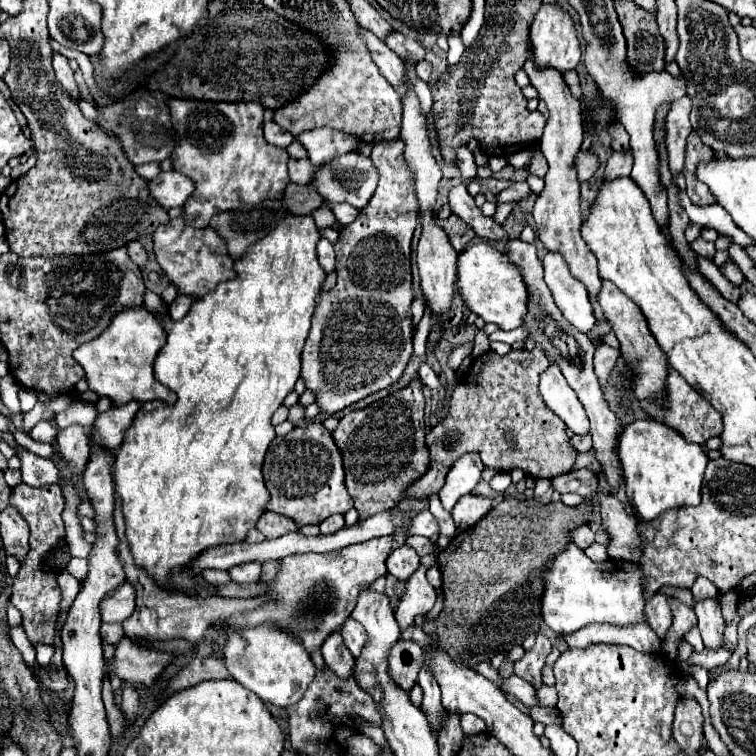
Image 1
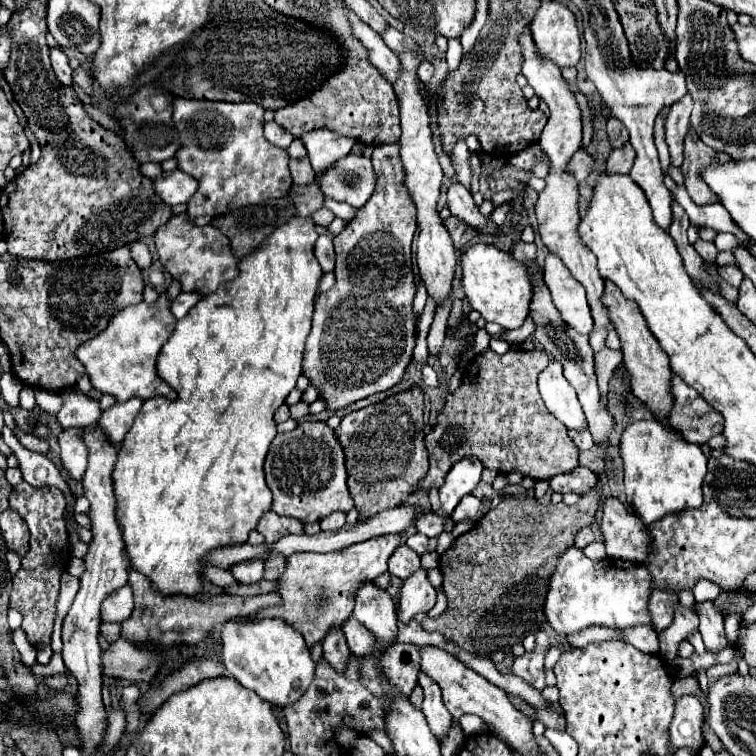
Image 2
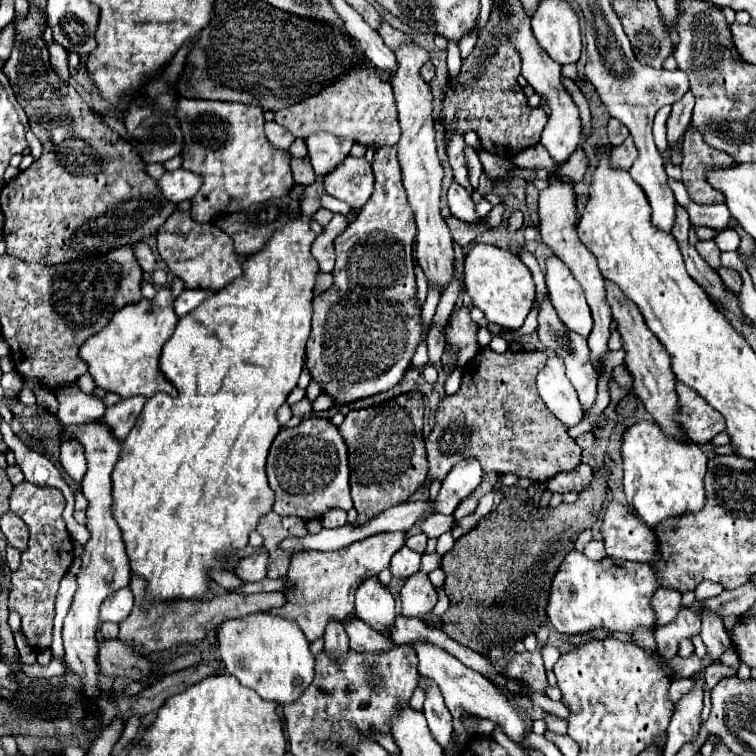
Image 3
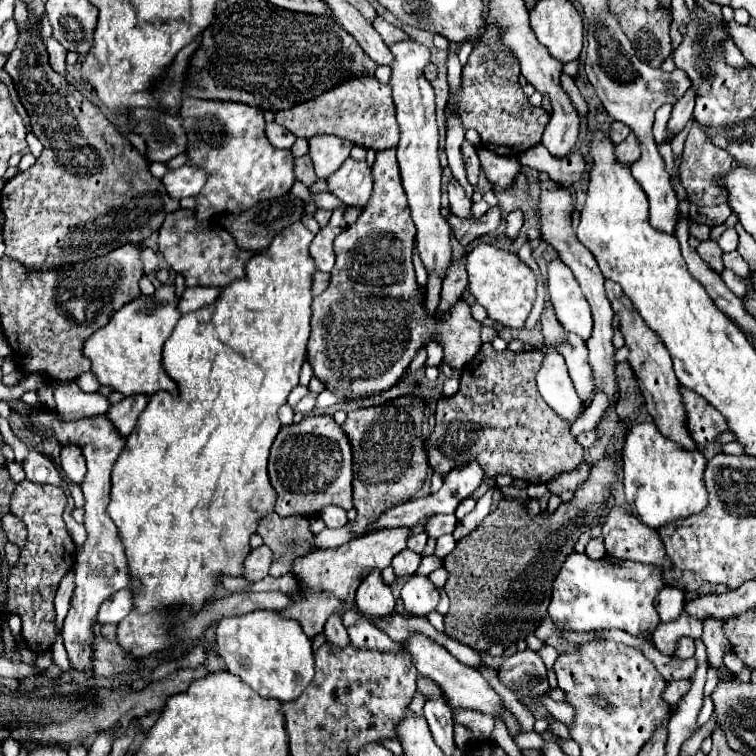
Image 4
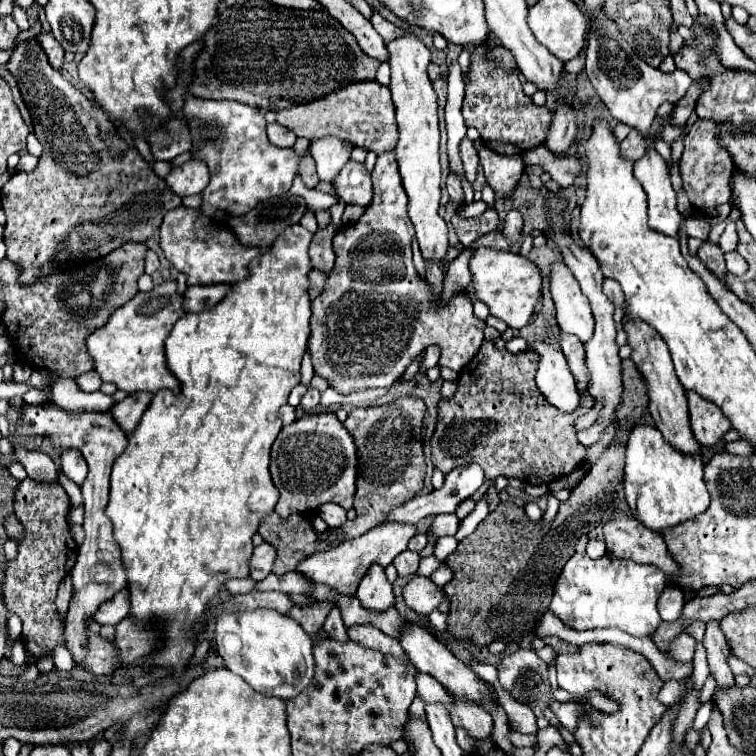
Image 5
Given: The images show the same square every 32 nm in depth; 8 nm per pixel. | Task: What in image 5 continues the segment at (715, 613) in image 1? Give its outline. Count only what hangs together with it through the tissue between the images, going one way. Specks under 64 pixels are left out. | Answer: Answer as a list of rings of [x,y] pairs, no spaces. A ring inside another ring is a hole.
[[[716,620],[706,622],[706,634],[704,634],[702,644],[706,646],[710,672],[716,676],[718,688],[734,684],[734,674],[732,674],[732,670],[726,664],[726,656],[730,654],[730,646],[728,646],[728,642],[724,638],[720,622],[716,622]]]

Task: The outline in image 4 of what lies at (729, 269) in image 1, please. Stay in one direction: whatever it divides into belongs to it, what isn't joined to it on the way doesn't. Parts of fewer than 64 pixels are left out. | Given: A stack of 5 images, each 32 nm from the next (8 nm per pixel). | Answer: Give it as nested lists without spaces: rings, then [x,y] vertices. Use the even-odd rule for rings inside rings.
[[[722,270],[722,280],[726,282],[726,286],[738,296],[738,298],[742,298],[744,296],[744,292],[746,292],[746,284],[744,284],[744,280],[740,278],[740,276],[736,276],[734,272],[730,272],[730,270]]]

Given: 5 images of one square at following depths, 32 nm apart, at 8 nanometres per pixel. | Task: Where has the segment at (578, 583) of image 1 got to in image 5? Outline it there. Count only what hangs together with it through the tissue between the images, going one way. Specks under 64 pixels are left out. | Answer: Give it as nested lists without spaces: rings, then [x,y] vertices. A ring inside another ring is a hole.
[[[572,554],[554,584],[548,610],[574,630],[620,628],[632,636],[652,636],[662,622],[656,602],[666,584],[666,574],[656,566],[636,564],[610,554],[598,560],[586,554]]]

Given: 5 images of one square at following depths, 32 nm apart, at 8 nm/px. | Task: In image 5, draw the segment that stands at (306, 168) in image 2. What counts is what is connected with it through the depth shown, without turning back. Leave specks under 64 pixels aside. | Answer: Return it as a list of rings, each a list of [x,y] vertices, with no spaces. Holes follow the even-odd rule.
[[[306,154],[306,156],[300,158],[300,164],[298,164],[298,176],[304,180],[304,184],[306,184],[308,188],[314,188],[314,186],[318,184],[314,160],[312,160],[310,154]]]

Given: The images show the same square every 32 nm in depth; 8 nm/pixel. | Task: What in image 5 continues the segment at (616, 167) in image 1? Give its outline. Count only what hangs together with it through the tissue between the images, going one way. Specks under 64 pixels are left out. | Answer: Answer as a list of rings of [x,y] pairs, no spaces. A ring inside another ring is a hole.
[[[630,132],[622,142],[620,142],[620,154],[622,158],[628,160],[638,160],[642,158],[642,152],[646,152],[646,138],[638,136],[638,132]]]

